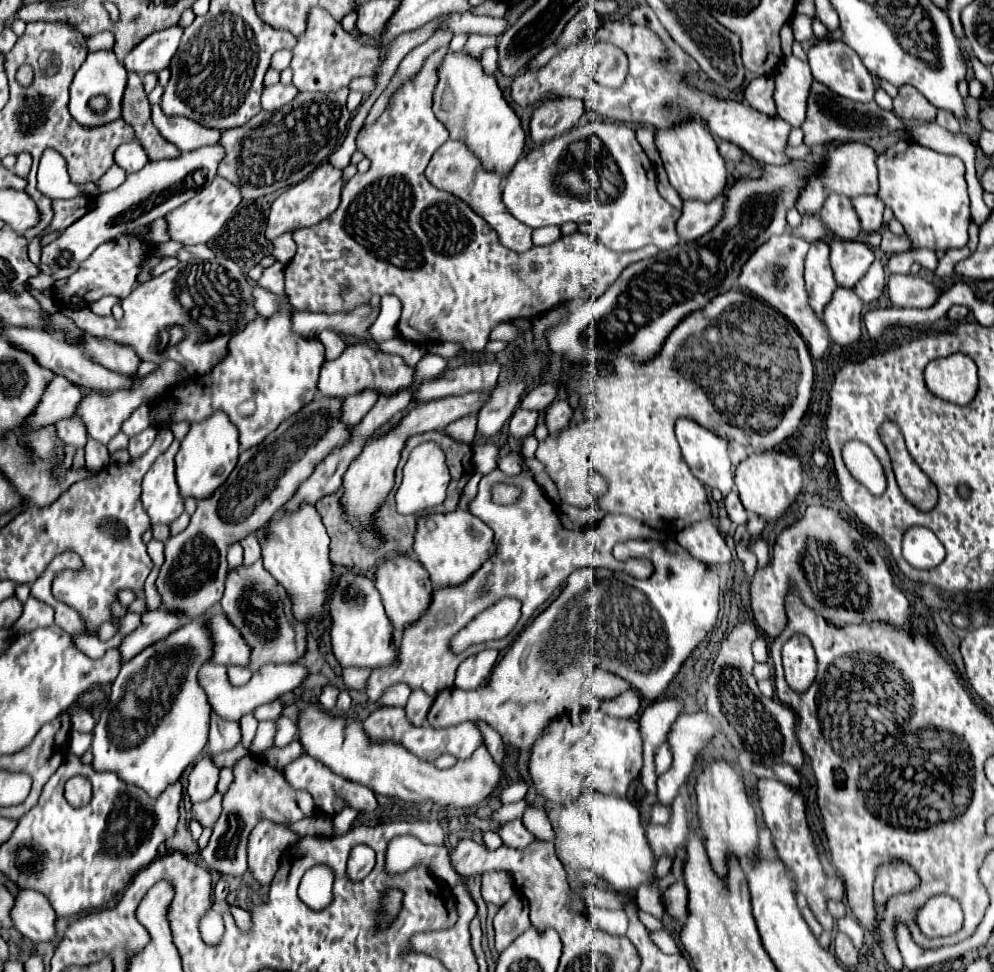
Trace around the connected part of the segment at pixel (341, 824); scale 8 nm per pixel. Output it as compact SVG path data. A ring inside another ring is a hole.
M349 810L333 816L333 830L335 830L333 836L343 836L351 828L351 822L355 820L355 816L357 816L357 810Z

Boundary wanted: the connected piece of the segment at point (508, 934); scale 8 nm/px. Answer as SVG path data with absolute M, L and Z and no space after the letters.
M513 896L501 910L495 914L493 928L495 928L495 948L503 952L525 928L529 928L529 908L521 896Z

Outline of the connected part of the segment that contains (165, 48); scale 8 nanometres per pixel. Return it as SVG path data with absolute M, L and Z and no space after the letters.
M179 26L151 34L139 46L135 46L131 54L125 56L123 66L127 68L127 72L137 72L141 76L167 68L179 46L181 34L183 30Z

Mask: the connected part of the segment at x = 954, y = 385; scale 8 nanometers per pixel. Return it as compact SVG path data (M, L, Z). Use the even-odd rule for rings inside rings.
M963 354L939 358L925 368L925 382L935 396L965 406L977 394L977 366Z

